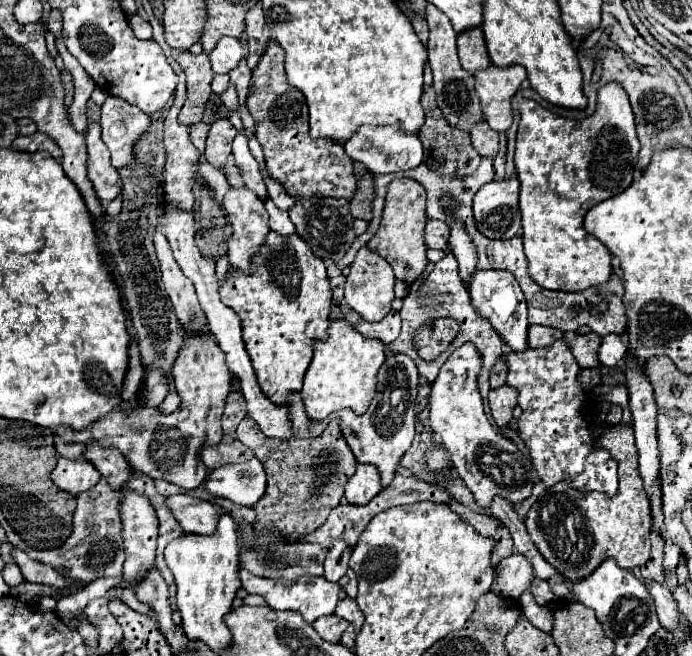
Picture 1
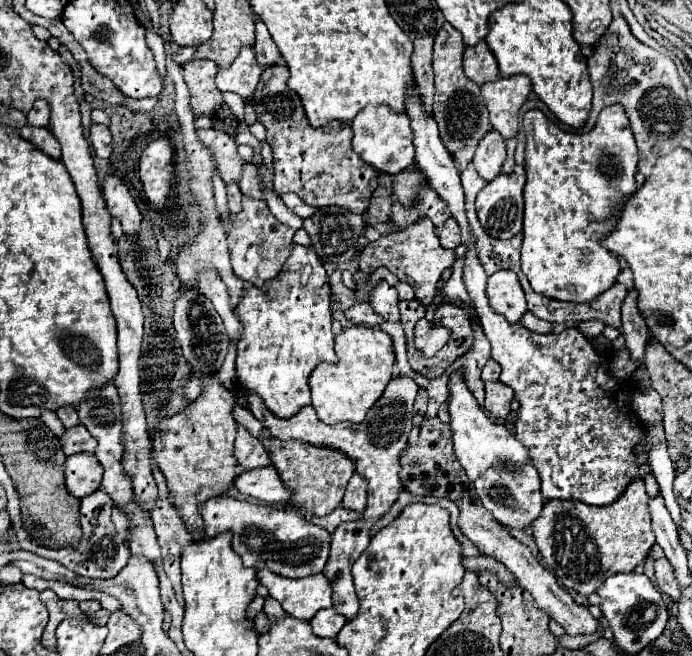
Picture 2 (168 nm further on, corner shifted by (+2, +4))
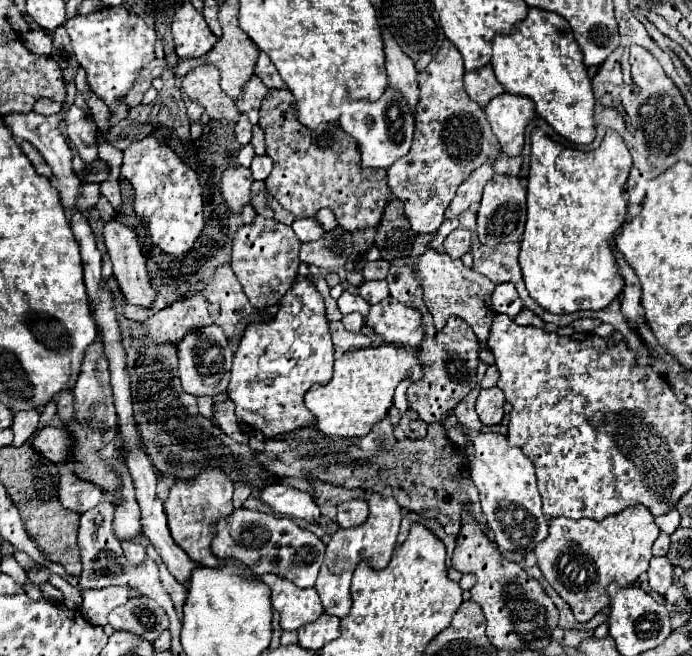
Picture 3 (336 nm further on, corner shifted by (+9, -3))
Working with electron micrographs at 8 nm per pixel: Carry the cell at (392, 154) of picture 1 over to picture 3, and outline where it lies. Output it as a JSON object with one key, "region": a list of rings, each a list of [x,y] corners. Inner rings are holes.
{"region":[[[391,86],[385,90],[385,96],[381,96],[381,100],[377,102],[345,104],[339,124],[349,136],[357,140],[361,152],[361,168],[389,168],[393,162],[397,162],[409,152],[415,132],[413,116],[409,116],[405,98]]]}

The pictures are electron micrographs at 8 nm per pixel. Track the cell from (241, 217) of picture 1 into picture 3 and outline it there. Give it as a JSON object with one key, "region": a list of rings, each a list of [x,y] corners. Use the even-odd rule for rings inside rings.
{"region":[[[255,216],[251,224],[243,224],[237,228],[233,236],[233,252],[231,252],[231,268],[243,286],[245,296],[257,310],[265,310],[275,306],[281,296],[291,288],[293,278],[297,276],[299,266],[299,240],[295,232],[273,218]]]}

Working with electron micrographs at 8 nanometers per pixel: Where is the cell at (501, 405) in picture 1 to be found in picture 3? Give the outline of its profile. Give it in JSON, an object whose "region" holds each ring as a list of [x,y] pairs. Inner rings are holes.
{"region":[[[497,386],[481,390],[477,404],[475,404],[481,422],[487,426],[499,424],[503,420],[503,404],[505,404],[505,396]]]}

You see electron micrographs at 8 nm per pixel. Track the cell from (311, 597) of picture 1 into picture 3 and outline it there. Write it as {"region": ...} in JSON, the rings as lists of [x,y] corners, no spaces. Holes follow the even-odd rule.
{"region":[[[265,574],[261,580],[271,588],[271,606],[281,614],[283,630],[299,630],[323,614],[315,588],[299,588],[277,574]]]}

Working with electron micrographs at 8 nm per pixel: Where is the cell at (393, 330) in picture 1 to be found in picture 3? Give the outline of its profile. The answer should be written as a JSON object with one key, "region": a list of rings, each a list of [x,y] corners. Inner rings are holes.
{"region":[[[351,312],[351,314],[345,314],[345,316],[341,318],[341,322],[343,322],[345,330],[349,330],[349,332],[359,332],[359,328],[361,328],[361,324],[363,324],[363,318],[361,318],[361,314]]]}

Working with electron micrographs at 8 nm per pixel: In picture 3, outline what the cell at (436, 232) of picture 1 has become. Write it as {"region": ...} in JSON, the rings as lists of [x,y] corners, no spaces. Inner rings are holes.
{"region":[[[455,228],[443,242],[443,248],[449,256],[453,258],[461,258],[465,252],[469,252],[469,244],[471,244],[471,234],[465,228]]]}

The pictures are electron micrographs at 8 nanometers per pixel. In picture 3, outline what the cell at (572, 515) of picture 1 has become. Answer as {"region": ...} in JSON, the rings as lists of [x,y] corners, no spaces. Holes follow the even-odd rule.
{"region":[[[635,504],[617,516],[607,516],[603,520],[551,520],[549,536],[539,542],[533,552],[545,580],[571,606],[575,618],[579,622],[587,622],[609,604],[605,584],[617,580],[621,586],[629,586],[639,578],[641,572],[647,572],[649,560],[653,558],[651,546],[657,536],[659,528],[653,522],[651,512],[643,504]]]}

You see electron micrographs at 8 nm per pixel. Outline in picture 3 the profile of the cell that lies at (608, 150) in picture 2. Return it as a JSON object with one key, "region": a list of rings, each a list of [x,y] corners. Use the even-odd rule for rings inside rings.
{"region":[[[539,128],[531,134],[531,164],[527,176],[527,224],[521,238],[519,266],[529,296],[551,314],[577,310],[601,310],[623,290],[617,260],[611,252],[611,238],[627,222],[625,182],[631,170],[631,156],[615,132],[607,130],[599,148],[589,152],[571,150],[547,138]]]}

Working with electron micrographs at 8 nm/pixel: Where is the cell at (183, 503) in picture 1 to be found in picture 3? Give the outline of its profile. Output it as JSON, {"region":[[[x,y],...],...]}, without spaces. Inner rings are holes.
{"region":[[[237,508],[229,516],[219,518],[213,528],[215,536],[211,540],[211,552],[217,558],[237,558],[255,576],[273,572],[295,586],[315,586],[315,578],[325,556],[325,544],[313,532],[297,526],[291,518]]]}

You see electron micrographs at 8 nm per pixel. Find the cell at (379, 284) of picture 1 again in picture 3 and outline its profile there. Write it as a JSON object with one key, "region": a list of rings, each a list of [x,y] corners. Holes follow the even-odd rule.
{"region":[[[387,296],[379,304],[371,306],[365,322],[387,342],[403,342],[409,348],[417,348],[423,338],[423,328],[419,322],[421,314],[413,308]]]}

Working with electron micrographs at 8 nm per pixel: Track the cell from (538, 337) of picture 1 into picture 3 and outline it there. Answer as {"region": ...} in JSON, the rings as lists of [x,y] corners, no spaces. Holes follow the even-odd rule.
{"region":[[[523,310],[521,314],[517,314],[515,316],[515,322],[519,324],[519,326],[535,326],[535,328],[545,328],[545,322],[541,320],[541,318],[537,318],[533,312],[529,312],[529,310]]]}

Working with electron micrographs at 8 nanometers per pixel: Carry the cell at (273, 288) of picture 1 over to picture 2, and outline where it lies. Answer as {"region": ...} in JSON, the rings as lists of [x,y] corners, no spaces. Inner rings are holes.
{"region":[[[292,245],[292,255],[286,261],[282,273],[266,283],[268,291],[258,287],[248,287],[238,307],[234,309],[240,325],[242,337],[238,341],[238,359],[236,359],[236,377],[238,383],[248,391],[258,395],[264,405],[280,419],[290,419],[302,407],[310,405],[310,387],[308,377],[320,363],[334,363],[334,333],[332,333],[332,309],[330,309],[330,285],[322,261],[316,257],[312,247]]]}

